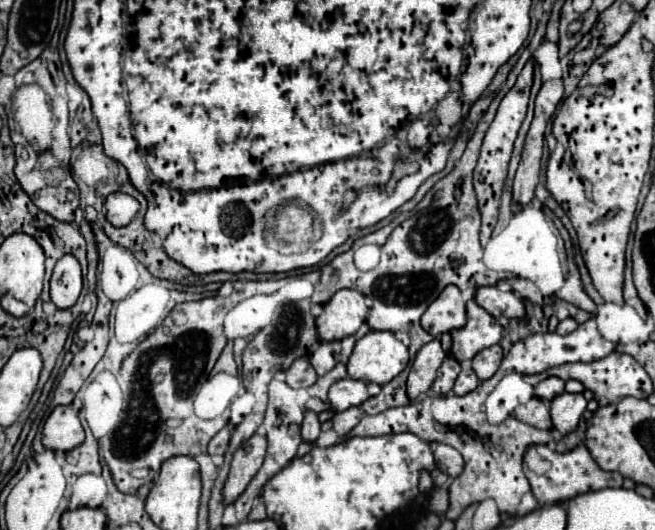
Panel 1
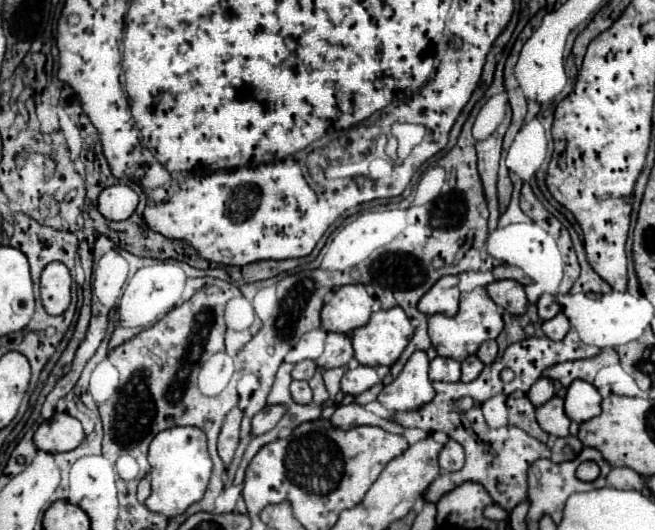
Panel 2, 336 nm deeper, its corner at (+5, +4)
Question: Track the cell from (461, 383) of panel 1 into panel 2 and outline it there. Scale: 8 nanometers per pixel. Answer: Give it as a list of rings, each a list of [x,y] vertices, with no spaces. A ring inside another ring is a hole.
[[[468,356],[468,360],[462,362],[462,382],[472,382],[482,372],[484,364],[478,356]]]

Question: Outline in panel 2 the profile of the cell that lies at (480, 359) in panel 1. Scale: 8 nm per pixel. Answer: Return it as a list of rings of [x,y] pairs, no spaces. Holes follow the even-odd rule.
[[[494,340],[484,342],[484,344],[478,348],[476,356],[480,356],[480,360],[484,360],[484,364],[492,364],[492,362],[496,360],[496,356],[498,356],[498,346],[496,346],[496,342],[494,342]]]

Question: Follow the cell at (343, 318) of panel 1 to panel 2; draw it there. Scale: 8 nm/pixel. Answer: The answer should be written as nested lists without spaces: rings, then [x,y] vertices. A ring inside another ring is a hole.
[[[348,284],[334,292],[322,308],[322,328],[326,332],[350,334],[370,320],[374,298],[366,292],[364,284]]]

